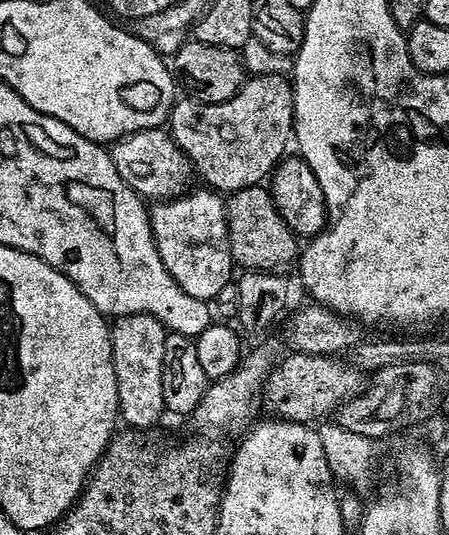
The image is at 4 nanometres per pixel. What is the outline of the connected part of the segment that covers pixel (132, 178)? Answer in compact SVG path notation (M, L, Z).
M163 127L147 128L141 132L131 132L115 141L110 148L112 161L122 174L124 181L142 198L152 202L171 200L183 193L194 177L192 161L172 140L171 131Z

